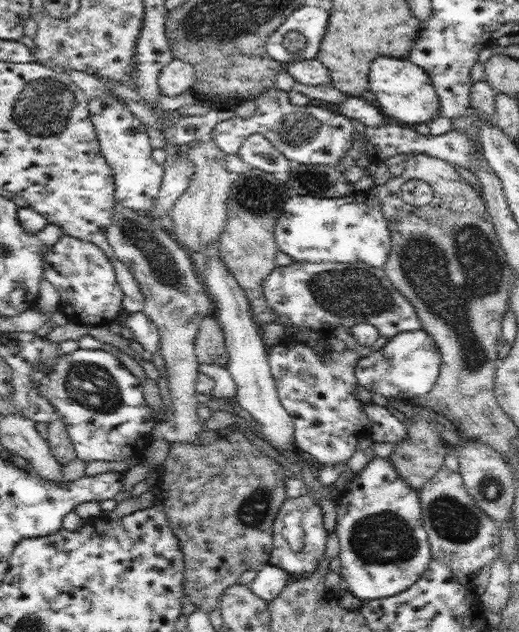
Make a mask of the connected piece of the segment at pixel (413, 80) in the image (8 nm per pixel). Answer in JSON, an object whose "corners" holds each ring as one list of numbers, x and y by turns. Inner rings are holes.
{"corners":[[379,56,371,62,368,95,379,104,381,113,408,124,427,123,441,116,439,97,428,73,410,60]]}

